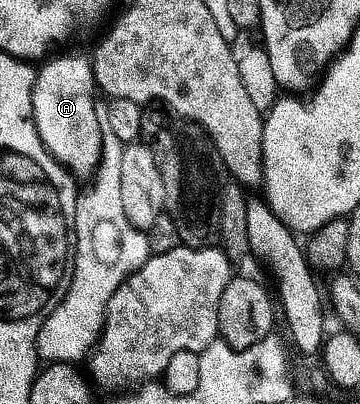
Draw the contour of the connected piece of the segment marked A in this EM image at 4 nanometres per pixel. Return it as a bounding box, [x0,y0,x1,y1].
[32,55,103,183]

